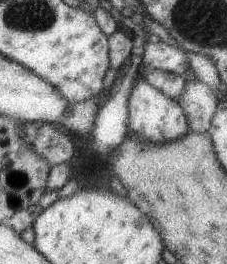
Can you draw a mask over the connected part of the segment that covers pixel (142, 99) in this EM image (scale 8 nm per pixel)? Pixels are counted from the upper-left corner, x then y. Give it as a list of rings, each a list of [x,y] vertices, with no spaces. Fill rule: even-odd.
[[[144,77],[134,83],[129,98],[128,126],[131,134],[154,144],[166,144],[186,136],[190,127],[181,104],[153,87]]]

